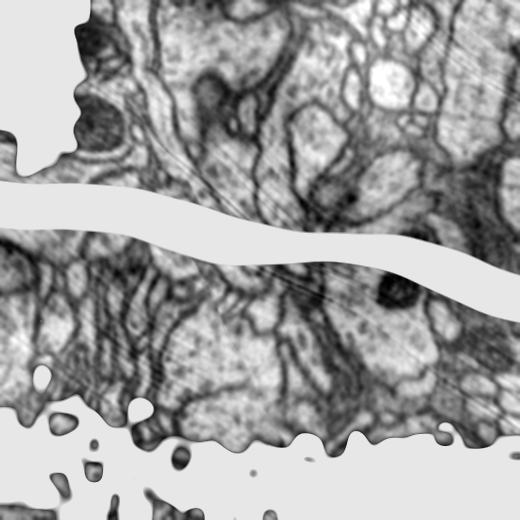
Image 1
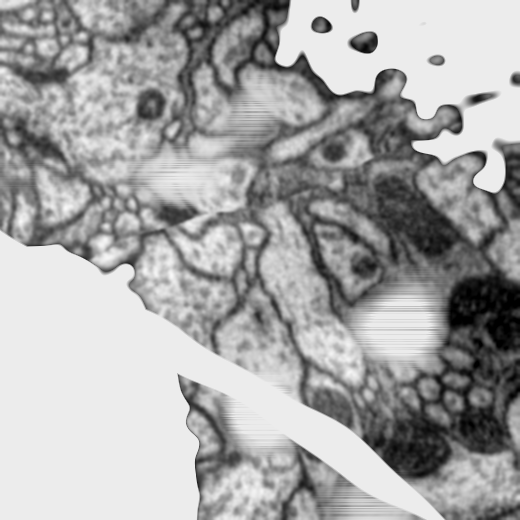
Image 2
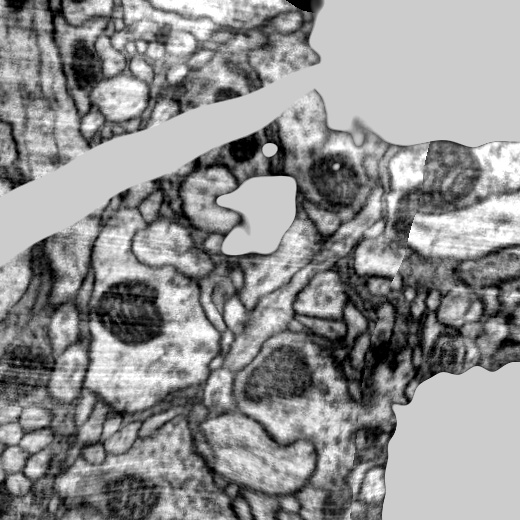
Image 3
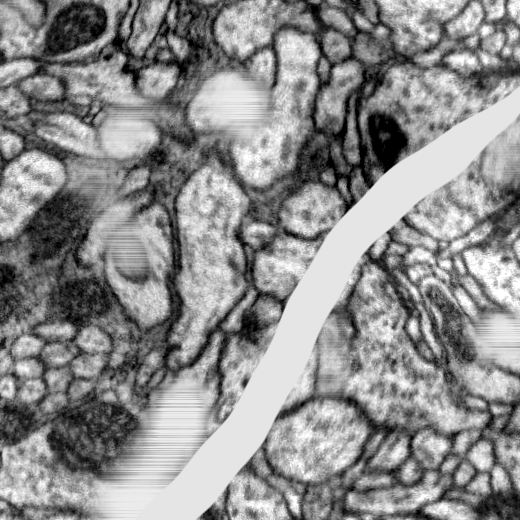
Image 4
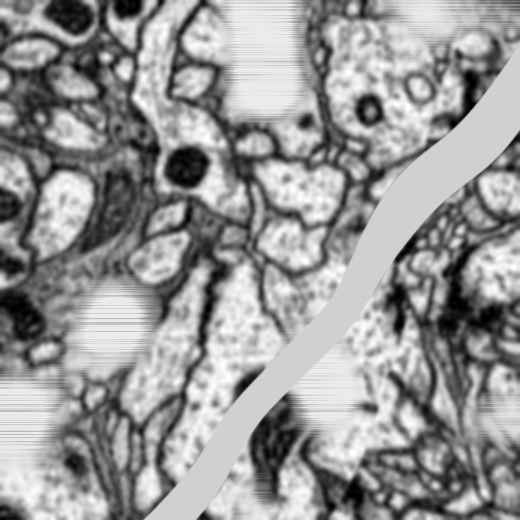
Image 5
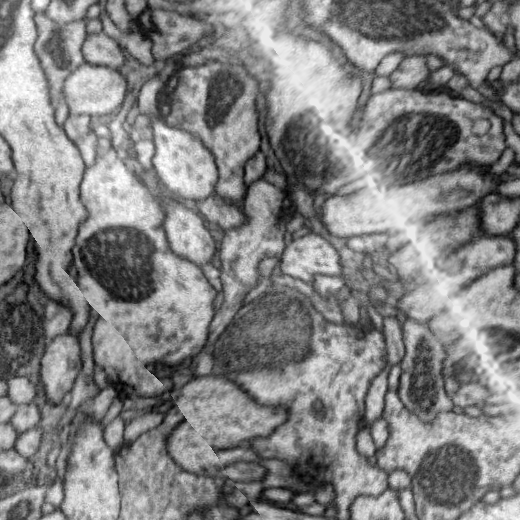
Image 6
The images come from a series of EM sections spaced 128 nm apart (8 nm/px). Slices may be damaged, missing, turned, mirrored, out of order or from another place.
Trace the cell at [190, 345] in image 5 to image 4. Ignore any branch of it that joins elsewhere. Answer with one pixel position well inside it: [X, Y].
[213, 281]

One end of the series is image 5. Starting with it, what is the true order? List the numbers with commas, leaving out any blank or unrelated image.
5, 2, 4, 1, 3, 6

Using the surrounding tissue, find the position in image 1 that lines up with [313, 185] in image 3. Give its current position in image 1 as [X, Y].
[219, 128]

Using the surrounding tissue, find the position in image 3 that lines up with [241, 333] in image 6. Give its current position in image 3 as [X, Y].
[244, 376]

